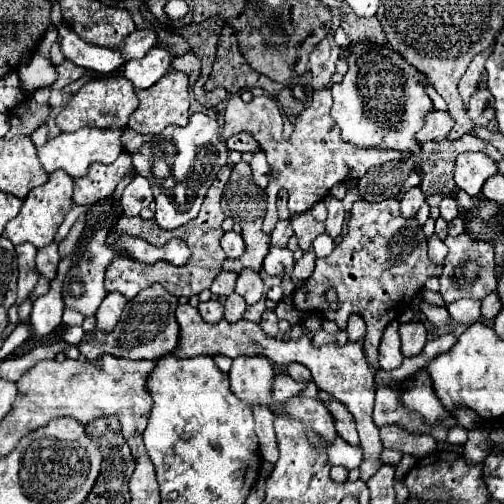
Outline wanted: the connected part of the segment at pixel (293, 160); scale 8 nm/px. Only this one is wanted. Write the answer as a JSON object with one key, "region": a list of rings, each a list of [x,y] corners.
{"region":[[[330,86],[324,90],[314,92],[312,106],[306,108],[294,124],[294,134],[290,138],[282,136],[282,116],[276,106],[276,100],[270,96],[254,98],[250,104],[244,104],[240,94],[234,94],[224,110],[224,126],[222,136],[230,138],[238,132],[250,132],[260,148],[264,150],[268,164],[270,164],[270,182],[266,186],[268,194],[268,208],[264,216],[262,230],[270,234],[278,222],[276,214],[276,196],[280,190],[288,194],[288,208],[290,212],[305,212],[314,202],[320,202],[328,196],[330,188],[338,182],[362,178],[372,166],[380,166],[388,160],[400,160],[402,154],[396,154],[394,150],[380,150],[380,148],[356,148],[340,138],[340,130],[336,130],[336,124],[330,118],[332,108],[332,94]]]}

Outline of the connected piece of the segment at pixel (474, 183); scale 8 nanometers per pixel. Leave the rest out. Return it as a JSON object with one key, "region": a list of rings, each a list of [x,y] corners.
{"region":[[[462,152],[456,158],[454,170],[456,186],[466,190],[470,196],[478,196],[484,182],[494,174],[498,174],[498,166],[484,152]]]}

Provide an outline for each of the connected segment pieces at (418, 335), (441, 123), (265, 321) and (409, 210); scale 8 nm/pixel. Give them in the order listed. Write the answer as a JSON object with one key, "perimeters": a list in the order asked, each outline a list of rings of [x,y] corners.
{"perimeters":[[[[406,322],[400,324],[400,340],[402,340],[402,354],[406,358],[418,356],[426,346],[426,328],[422,322]]],[[[434,110],[432,114],[428,114],[428,122],[426,122],[424,130],[420,130],[418,138],[420,138],[420,142],[428,142],[428,140],[436,140],[436,138],[442,138],[442,136],[448,136],[452,126],[454,126],[454,120],[450,118],[448,112]]],[[[266,310],[266,312],[262,314],[260,328],[264,330],[264,334],[266,334],[268,338],[276,338],[276,336],[278,336],[278,318],[274,316],[272,310]]],[[[420,186],[410,188],[408,192],[404,192],[404,196],[400,200],[400,216],[402,218],[414,218],[422,204],[424,204],[424,194],[422,194]]]]}

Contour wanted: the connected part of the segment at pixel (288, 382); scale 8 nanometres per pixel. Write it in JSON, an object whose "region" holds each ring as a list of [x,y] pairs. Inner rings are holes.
{"region":[[[276,374],[276,388],[274,388],[276,400],[288,402],[296,396],[302,396],[302,390],[306,388],[306,384],[308,382],[296,382],[296,380],[288,378],[288,374]]]}

